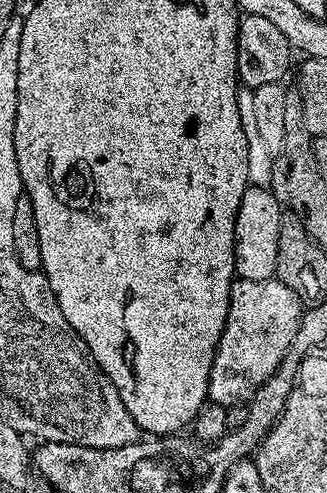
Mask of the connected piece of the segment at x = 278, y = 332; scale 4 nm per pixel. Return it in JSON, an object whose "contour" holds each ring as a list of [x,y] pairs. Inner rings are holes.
{"contour":[[[275,277],[265,281],[234,280],[229,293],[227,323],[209,376],[208,400],[229,409],[252,397],[279,363],[283,363],[283,355],[291,347],[304,310],[298,296]]]}

